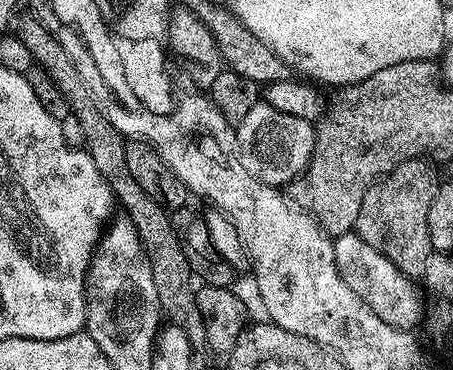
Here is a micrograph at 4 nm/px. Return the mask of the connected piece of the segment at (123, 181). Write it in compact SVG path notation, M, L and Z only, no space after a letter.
M30 16L22 27L16 30L18 38L24 40L24 48L32 52L34 65L39 66L60 88L60 96L68 100L70 113L80 120L80 128L84 131L84 147L87 154L92 156L92 164L96 164L96 172L104 176L104 180L110 185L117 203L123 206L127 217L133 220L133 226L137 229L141 244L145 248L148 256L149 266L152 268L152 276L156 285L157 300L161 308L166 312L169 323L182 328L191 342L193 353L200 354L205 351L207 334L206 323L203 314L199 310L198 297L194 285L194 277L181 242L176 226L173 226L169 211L156 204L140 184L132 177L132 172L128 168L128 156L126 155L127 139L116 127L106 119L106 113L94 98L94 93L84 84L84 76L72 64L72 56L64 52L60 40L56 40L50 35L50 30L37 18Z

